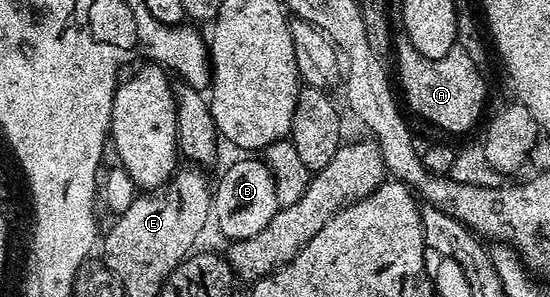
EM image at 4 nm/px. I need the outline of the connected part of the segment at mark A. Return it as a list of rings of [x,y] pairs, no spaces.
[[[397,27],[391,37],[391,51],[394,56],[396,54],[396,72],[400,75],[398,88],[403,103],[408,103],[422,119],[429,120],[434,127],[441,128],[444,132],[470,131],[484,112],[485,75],[481,68],[474,66],[470,54],[457,46],[442,58],[431,60],[414,50],[404,27]]]

